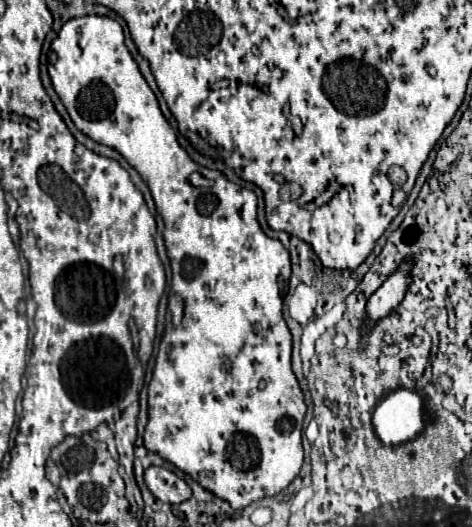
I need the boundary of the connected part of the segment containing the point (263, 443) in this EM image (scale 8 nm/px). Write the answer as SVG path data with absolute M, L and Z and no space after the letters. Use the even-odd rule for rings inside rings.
M82 16L82 18L72 18L68 20L62 30L58 32L58 36L51 43L51 50L56 52L58 60L52 66L50 78L54 84L56 94L60 96L62 104L66 106L72 122L76 124L76 128L80 132L84 132L86 136L90 136L92 140L96 140L98 144L106 144L110 148L114 148L116 152L120 152L124 156L124 160L140 174L140 178L148 184L152 198L154 198L156 210L164 221L164 242L166 242L166 252L172 264L172 292L180 294L184 300L184 318L178 326L172 324L172 320L166 320L166 330L160 342L160 350L156 356L156 368L154 368L154 376L150 380L148 386L148 404L150 404L150 418L146 424L146 432L144 432L144 446L150 452L160 454L164 460L172 462L176 468L180 468L182 472L190 474L202 488L210 490L214 496L226 500L234 510L242 510L248 504L252 504L254 500L262 500L266 496L274 496L278 492L282 492L300 472L302 468L302 460L304 460L304 452L302 452L302 420L306 414L306 404L304 404L304 396L302 390L298 386L296 376L292 374L290 368L290 352L292 352L292 334L284 322L282 316L282 306L284 306L284 294L288 290L288 280L290 280L290 254L284 248L284 244L276 238L270 238L262 232L258 220L256 220L256 194L252 190L244 190L244 186L232 184L228 182L220 172L210 170L210 180L214 182L208 188L196 188L188 182L190 174L196 170L202 170L188 154L186 150L178 144L176 134L172 130L172 126L168 124L168 120L164 118L158 100L154 96L154 92L150 90L148 82L144 80L144 76L138 70L138 64L134 62L134 58L130 56L126 44L124 44L124 34L122 34L122 26L106 16Z

